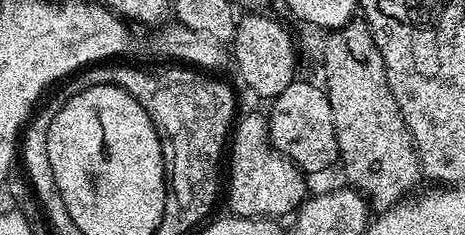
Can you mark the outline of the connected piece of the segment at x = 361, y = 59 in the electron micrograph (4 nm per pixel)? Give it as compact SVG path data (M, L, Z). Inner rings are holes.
M353 19L339 29L330 30L326 37L327 46L323 49L323 73L327 76L325 92L329 99L329 107L333 111L333 127L339 148L338 164L343 165L343 173L347 176L346 184L362 193L368 206L376 214L384 213L404 200L410 194L407 192L421 181L419 156L409 127L397 107L397 99L387 82L381 51L377 51L377 43L373 43L373 35L366 21Z

